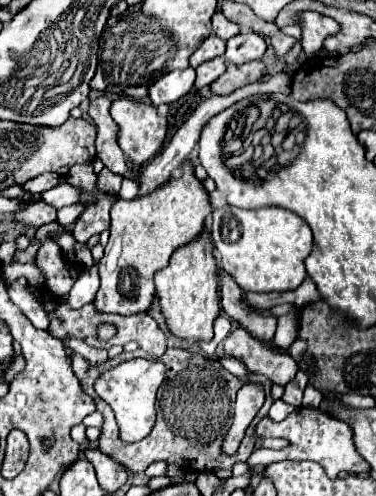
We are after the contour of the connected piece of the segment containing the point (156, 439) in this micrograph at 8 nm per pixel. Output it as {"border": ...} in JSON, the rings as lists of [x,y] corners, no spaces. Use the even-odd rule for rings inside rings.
{"border":[[[169,348],[161,356],[161,362],[165,362],[165,366],[167,366],[167,378],[163,380],[163,386],[159,388],[159,394],[157,394],[157,424],[151,430],[151,436],[147,436],[145,440],[123,446],[123,442],[119,442],[119,434],[117,434],[119,428],[117,428],[111,406],[107,406],[93,390],[95,378],[103,370],[107,370],[109,366],[117,366],[119,360],[127,360],[127,354],[123,352],[117,358],[109,358],[107,362],[103,362],[99,366],[91,366],[81,354],[73,354],[71,368],[73,368],[75,376],[79,378],[79,384],[81,384],[83,392],[89,394],[95,400],[97,412],[103,414],[99,450],[103,450],[105,454],[115,454],[117,460],[121,464],[125,464],[131,472],[139,474],[155,460],[173,462],[185,472],[211,472],[215,468],[231,468],[235,462],[245,462],[255,448],[281,448],[281,446],[287,444],[283,440],[271,442],[269,438],[259,438],[255,434],[257,422],[267,415],[274,400],[270,394],[272,382],[264,375],[253,373],[250,375],[250,382],[259,382],[263,385],[266,394],[265,403],[251,422],[239,450],[231,456],[223,454],[221,452],[221,442],[223,442],[223,436],[227,434],[227,430],[231,426],[231,418],[233,418],[231,410],[235,406],[235,394],[243,384],[249,382],[249,376],[235,376],[235,374],[227,372],[219,364],[219,360],[207,358],[205,354],[201,354],[201,358],[197,358],[195,350]]]}

